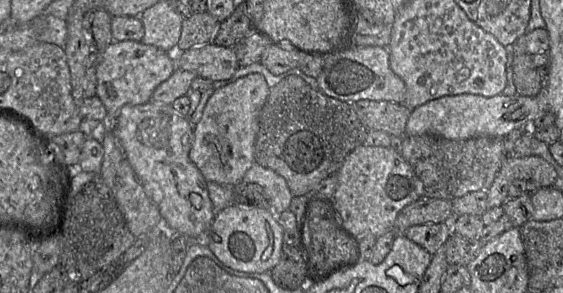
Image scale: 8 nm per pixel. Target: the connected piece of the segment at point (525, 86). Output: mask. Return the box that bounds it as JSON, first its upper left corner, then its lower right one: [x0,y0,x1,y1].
[512,53,542,97]

